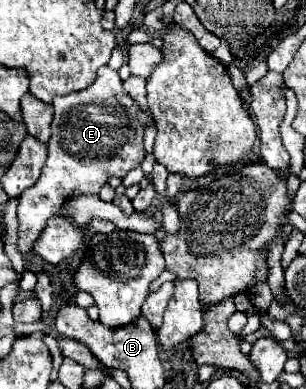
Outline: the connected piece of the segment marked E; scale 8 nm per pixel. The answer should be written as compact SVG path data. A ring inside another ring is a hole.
M109 67L99 69L97 79L87 89L55 97L53 107L55 117L51 123L49 157L43 165L43 173L39 181L19 197L17 249L25 259L25 269L35 265L37 257L33 247L39 231L43 231L47 219L59 215L67 197L99 193L109 177L125 177L127 171L137 167L145 157L143 127L147 125L147 117L123 91L117 71ZM91 105L105 105L109 111L89 111Z

